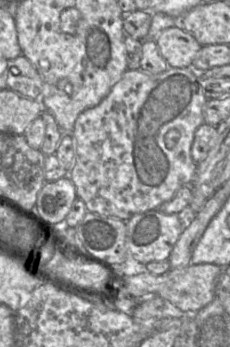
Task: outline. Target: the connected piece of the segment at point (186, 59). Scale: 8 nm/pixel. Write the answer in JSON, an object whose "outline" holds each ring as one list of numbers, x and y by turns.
{"outline":[[179,24,164,29,154,39,169,67,191,68,201,45]]}

